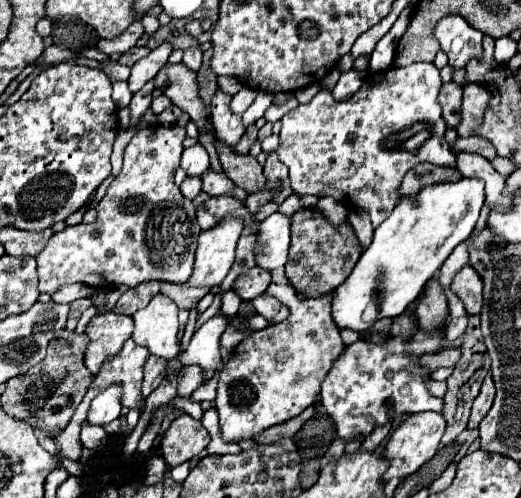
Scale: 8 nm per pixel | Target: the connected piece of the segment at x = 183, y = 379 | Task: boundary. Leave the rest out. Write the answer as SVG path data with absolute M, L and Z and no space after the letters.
M183 366L177 376L177 394L191 396L203 384L203 370L199 366Z

